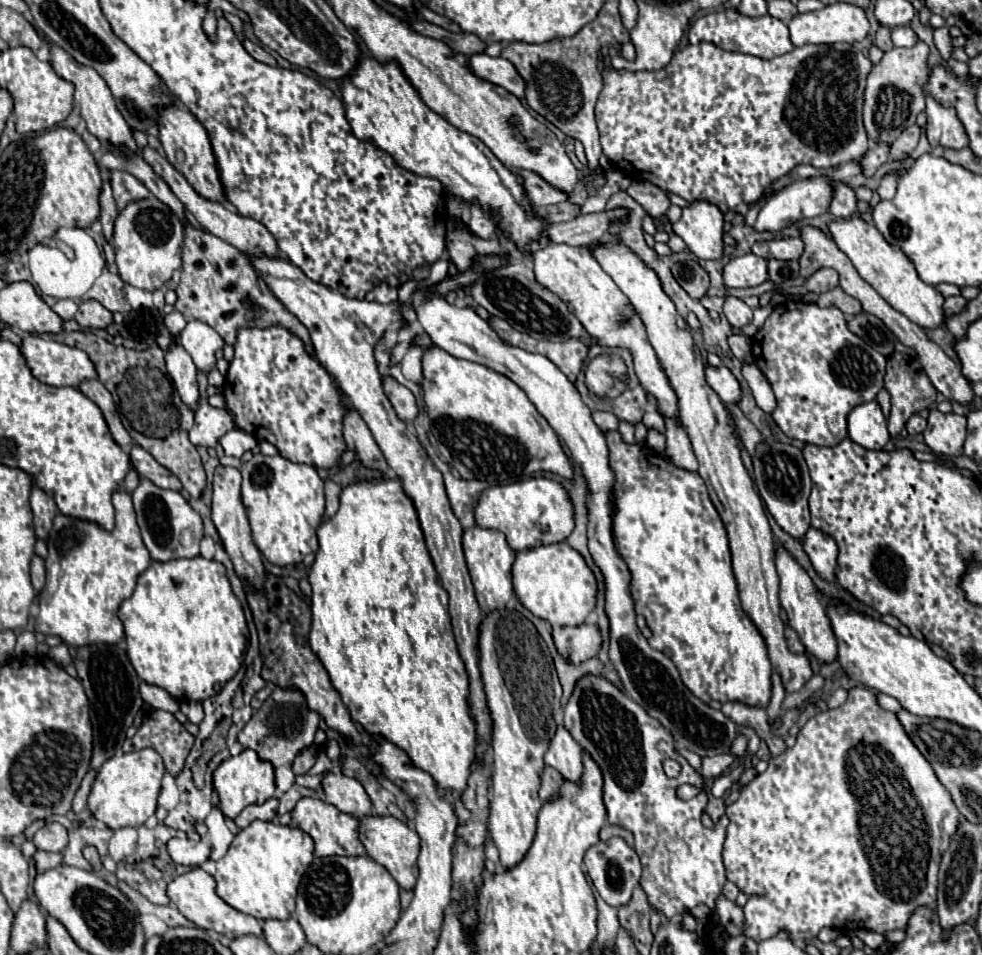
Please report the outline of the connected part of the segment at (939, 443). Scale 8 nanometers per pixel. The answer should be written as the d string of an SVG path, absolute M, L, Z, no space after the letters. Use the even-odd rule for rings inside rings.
M930 409L928 427L924 431L924 443L936 455L944 457L960 455L964 439L966 439L966 417Z

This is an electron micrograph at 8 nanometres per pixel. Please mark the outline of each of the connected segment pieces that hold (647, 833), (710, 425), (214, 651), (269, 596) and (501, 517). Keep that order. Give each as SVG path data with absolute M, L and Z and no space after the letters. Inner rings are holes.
M586 675L578 681L564 707L564 727L574 735L580 747L592 755L604 773L608 821L634 833L634 849L642 863L640 885L650 905L670 919L700 903L714 911L714 901L726 883L722 851L729 819L725 815L721 821L723 825L717 825L717 829L702 825L700 815L708 803L704 777L676 753L672 735L626 693L594 675ZM666 759L680 763L682 771L678 777L666 777L662 769ZM682 783L698 787L700 793L690 801L678 799L676 787Z
M614 235L612 239L602 243L606 243L606 251L598 251L598 263L602 263L602 269L612 277L612 281L630 299L630 303L634 303L638 315L642 315L642 323L646 325L648 339L654 351L658 351L658 359L662 359L662 367L666 367L666 375L670 375L670 383L674 383L674 391L678 391L682 423L686 423L686 433L698 457L698 473L704 479L712 503L718 509L724 527L728 531L732 569L738 583L742 609L764 637L770 663L774 671L780 673L784 689L788 693L800 691L806 685L806 681L812 677L810 661L806 655L794 655L786 647L784 623L780 619L780 601L778 601L778 573L774 565L774 535L764 515L762 501L754 491L752 479L748 477L742 465L740 447L726 419L724 403L718 399L718 395L710 389L710 385L704 379L702 355L694 347L690 331L682 331L676 327L676 307L672 299L662 291L662 285L658 283L658 275L654 275L654 271L650 271L642 263L642 259L634 255L628 247L622 247L622 243L618 243Z
M204 557L172 559L166 563L152 561L140 575L132 597L124 599L118 617L124 623L124 639L128 659L138 677L150 685L166 689L176 699L204 701L218 695L218 691L238 673L248 641L248 625L242 603L232 593L226 569L218 561Z
M266 573L266 581L262 589L254 589L246 579L242 579L242 583L260 637L260 651L264 657L262 677L284 689L300 689L306 695L308 707L320 713L326 719L328 727L332 727L340 735L358 735L354 743L362 743L362 735L358 733L354 721L350 719L346 705L340 699L340 693L334 689L328 671L324 669L316 653L310 649L308 633L310 633L312 615L306 601L302 597L296 597L296 593L290 587L286 587L286 583L280 577L272 573Z
M546 477L526 479L510 485L500 485L500 487L488 487L480 493L474 507L476 525L482 529L502 531L508 539L508 545L514 551L564 541L574 529L572 515L574 515L572 503L564 487L558 481Z

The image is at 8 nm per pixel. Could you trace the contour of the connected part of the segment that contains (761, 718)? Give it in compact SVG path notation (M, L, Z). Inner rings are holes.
M724 703L722 705L722 713L732 719L738 727L750 727L756 731L756 735L760 739L764 739L770 747L770 753L772 757L778 757L782 751L786 751L786 745L780 737L774 737L772 735L772 729L770 729L770 723L768 723L768 715L764 709L760 707L748 707L744 703Z

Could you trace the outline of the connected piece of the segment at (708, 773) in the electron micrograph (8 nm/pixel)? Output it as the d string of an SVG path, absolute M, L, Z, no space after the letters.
M714 755L714 757L706 757L702 759L702 769L700 773L706 777L706 779L716 779L724 769L730 767L730 763L734 761L732 755Z

